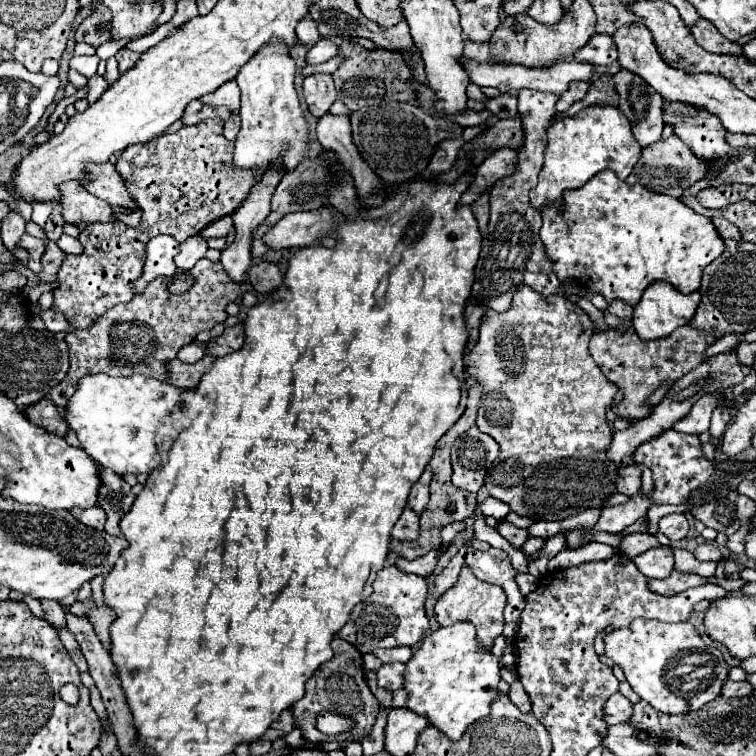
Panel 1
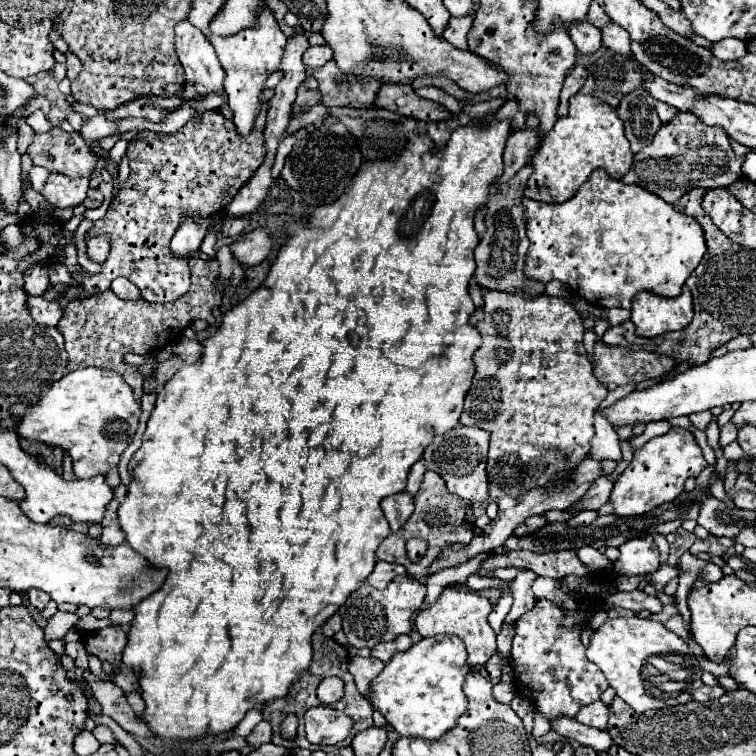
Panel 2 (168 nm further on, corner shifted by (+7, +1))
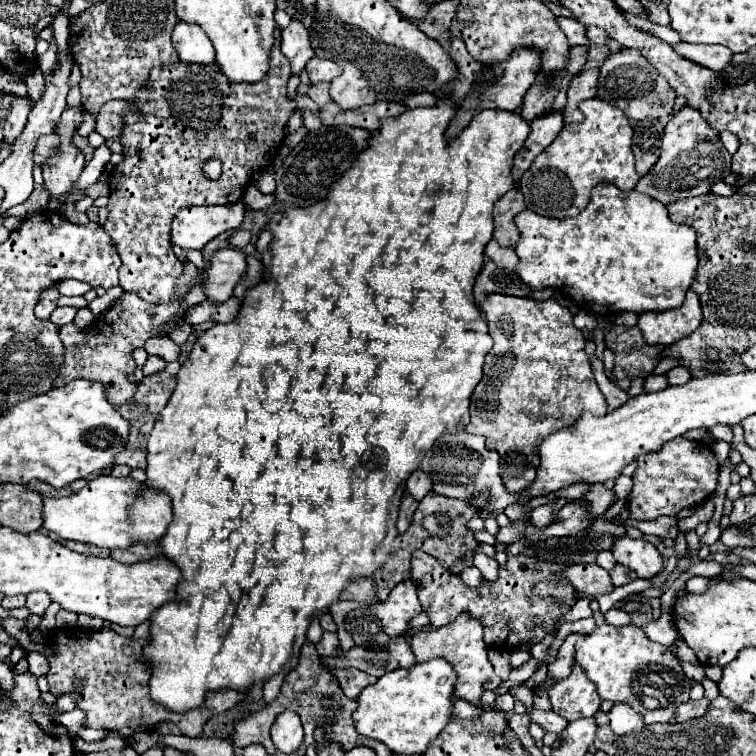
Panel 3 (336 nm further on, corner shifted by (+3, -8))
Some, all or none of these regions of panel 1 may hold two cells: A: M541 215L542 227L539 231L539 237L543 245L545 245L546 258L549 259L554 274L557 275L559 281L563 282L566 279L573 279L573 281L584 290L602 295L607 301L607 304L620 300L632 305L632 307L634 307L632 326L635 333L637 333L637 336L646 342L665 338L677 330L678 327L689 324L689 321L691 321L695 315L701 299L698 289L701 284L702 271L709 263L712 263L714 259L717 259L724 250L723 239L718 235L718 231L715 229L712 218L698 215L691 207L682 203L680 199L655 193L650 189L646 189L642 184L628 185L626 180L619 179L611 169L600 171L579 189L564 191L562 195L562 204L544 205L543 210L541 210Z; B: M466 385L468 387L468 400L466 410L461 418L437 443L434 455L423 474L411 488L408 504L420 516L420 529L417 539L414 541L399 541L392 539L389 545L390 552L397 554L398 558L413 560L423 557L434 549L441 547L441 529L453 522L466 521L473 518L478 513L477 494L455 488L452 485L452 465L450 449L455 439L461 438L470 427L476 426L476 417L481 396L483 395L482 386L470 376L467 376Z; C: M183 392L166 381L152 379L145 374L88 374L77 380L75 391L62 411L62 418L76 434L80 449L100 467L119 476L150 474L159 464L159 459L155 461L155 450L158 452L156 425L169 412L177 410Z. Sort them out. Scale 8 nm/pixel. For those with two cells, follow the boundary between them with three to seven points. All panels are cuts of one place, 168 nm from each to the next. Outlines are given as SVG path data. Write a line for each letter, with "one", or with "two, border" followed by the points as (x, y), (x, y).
A: two, border (697, 291), (684, 294), (669, 282), (656, 280), (642, 292), (634, 307)
B: two, border (429, 465), (431, 479), (428, 500), (420, 516)
C: one

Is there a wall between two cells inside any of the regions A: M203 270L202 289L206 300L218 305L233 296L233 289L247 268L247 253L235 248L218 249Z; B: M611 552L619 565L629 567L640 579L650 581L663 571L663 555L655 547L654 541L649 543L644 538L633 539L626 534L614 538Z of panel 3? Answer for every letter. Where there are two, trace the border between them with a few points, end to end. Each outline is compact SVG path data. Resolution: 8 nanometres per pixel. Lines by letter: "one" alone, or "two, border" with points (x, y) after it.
A: one
B: one

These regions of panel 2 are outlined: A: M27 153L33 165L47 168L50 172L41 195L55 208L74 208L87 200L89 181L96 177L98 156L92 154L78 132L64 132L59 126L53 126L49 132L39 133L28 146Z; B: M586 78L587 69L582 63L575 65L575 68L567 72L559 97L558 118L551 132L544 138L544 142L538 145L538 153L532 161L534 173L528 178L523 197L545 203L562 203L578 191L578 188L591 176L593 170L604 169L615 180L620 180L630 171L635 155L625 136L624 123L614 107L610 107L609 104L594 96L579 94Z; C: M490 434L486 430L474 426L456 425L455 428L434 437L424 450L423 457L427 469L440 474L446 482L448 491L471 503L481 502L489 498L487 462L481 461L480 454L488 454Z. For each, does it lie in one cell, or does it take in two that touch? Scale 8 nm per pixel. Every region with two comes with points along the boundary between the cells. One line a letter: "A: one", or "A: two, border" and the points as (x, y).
A: two, border (50, 173), (62, 173), (70, 178), (84, 177), (88, 181)
B: two, border (578, 94), (576, 93), (568, 101), (566, 115), (558, 117)
C: one

